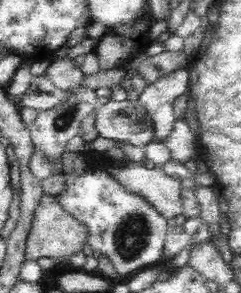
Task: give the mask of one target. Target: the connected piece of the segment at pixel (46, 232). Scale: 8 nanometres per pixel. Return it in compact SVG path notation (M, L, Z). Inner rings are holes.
M43 195L35 209L31 230L26 240L25 259L60 258L68 260L83 250L87 235L84 226L69 216L52 195Z

